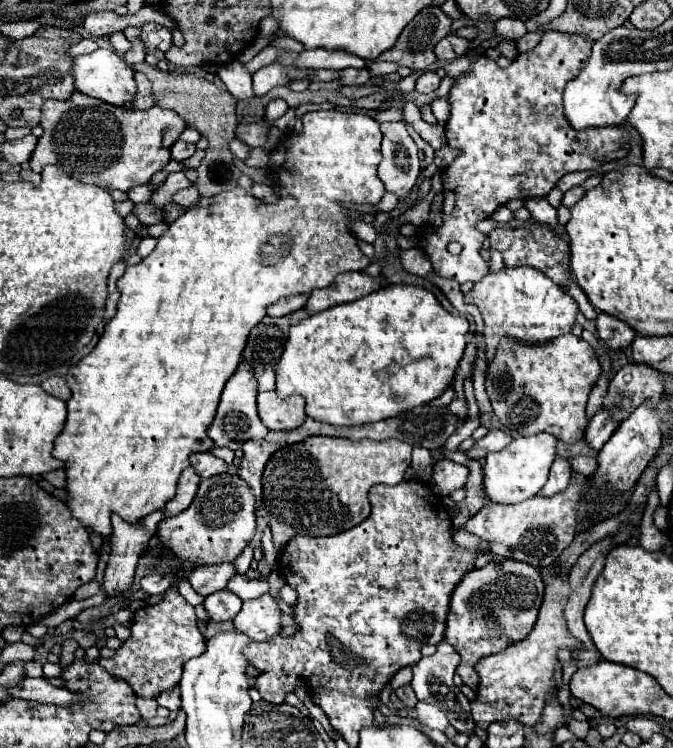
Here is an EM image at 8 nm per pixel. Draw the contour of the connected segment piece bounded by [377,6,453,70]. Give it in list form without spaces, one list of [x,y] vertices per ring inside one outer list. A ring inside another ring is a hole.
[[[427,6],[405,26],[397,44],[377,60],[391,60],[411,70],[429,68],[435,62],[433,46],[451,32],[451,22],[453,20],[439,6]]]

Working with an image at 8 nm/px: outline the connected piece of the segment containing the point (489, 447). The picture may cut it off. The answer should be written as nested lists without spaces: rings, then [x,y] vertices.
[[[489,428],[487,436],[477,440],[475,446],[467,452],[467,456],[475,458],[475,460],[485,458],[489,452],[497,452],[497,450],[505,448],[511,440],[513,440],[513,436],[511,436],[509,430],[505,430],[505,428]]]

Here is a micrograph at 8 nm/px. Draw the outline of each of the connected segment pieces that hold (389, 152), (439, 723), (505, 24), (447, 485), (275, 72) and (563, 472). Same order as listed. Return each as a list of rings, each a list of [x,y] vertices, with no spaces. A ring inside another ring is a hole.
[[[383,122],[383,144],[381,154],[383,160],[379,164],[379,178],[385,184],[385,188],[399,198],[405,196],[417,182],[421,166],[417,156],[417,144],[407,134],[407,128],[403,122]]]
[[[419,702],[419,704],[415,706],[415,712],[417,712],[417,720],[421,722],[421,726],[433,728],[433,730],[441,730],[441,732],[445,732],[445,730],[451,726],[449,720],[447,720],[447,716],[445,716],[439,708],[435,708],[435,706],[431,706],[431,704]]]
[[[501,18],[501,20],[497,20],[495,30],[497,30],[499,36],[511,38],[511,40],[517,40],[527,32],[525,24],[521,20],[517,20],[517,18]]]
[[[441,458],[439,462],[435,462],[435,468],[433,468],[433,482],[435,482],[433,486],[441,494],[451,494],[453,490],[465,486],[467,474],[469,474],[467,466]]]
[[[273,62],[269,66],[263,66],[261,70],[257,70],[253,74],[255,96],[263,96],[271,88],[275,88],[275,86],[287,86],[287,84],[289,84],[289,74],[287,74],[285,64],[281,64],[281,62]]]
[[[557,456],[555,462],[553,462],[553,466],[551,466],[549,480],[547,480],[547,484],[541,488],[541,494],[543,494],[543,496],[555,496],[559,490],[565,490],[565,488],[567,488],[569,478],[571,478],[569,460],[563,458],[563,456]]]

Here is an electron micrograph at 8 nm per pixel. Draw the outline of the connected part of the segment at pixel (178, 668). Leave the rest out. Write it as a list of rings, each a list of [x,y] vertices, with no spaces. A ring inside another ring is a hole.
[[[177,582],[165,590],[163,600],[147,606],[141,618],[133,618],[129,630],[131,636],[123,642],[111,660],[101,658],[101,666],[109,674],[125,680],[133,692],[143,698],[155,698],[157,694],[179,684],[183,664],[189,658],[205,652],[205,638],[197,628],[195,608],[177,592]]]

